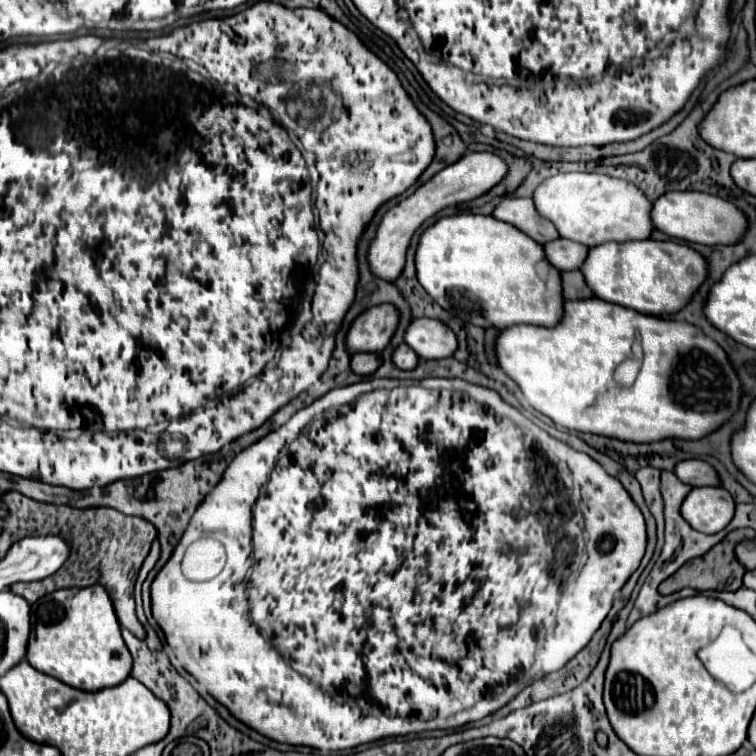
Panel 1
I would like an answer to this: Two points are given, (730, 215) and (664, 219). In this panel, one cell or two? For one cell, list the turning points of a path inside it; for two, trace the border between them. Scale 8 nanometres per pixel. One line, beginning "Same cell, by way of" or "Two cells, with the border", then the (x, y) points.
Same cell, by way of (669, 215)

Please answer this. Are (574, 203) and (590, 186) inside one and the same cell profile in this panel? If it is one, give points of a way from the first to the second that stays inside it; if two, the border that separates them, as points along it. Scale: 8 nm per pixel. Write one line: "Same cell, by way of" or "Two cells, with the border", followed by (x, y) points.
Same cell, by way of (583, 194)

